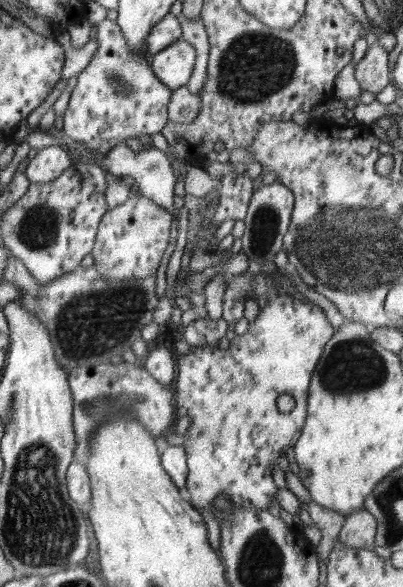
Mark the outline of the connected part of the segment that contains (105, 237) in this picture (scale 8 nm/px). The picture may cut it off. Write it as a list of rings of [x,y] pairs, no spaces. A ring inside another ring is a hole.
[[[138,190],[126,202],[106,211],[100,220],[92,247],[93,265],[96,265],[96,271],[102,275],[102,279],[144,280],[155,273],[169,244],[172,218],[171,212],[142,196]]]

